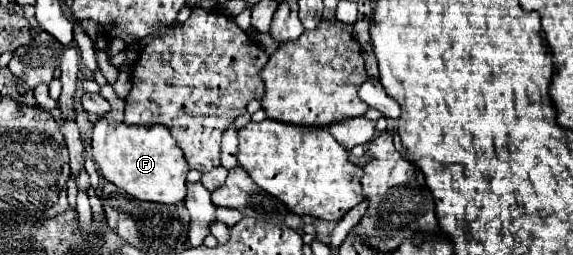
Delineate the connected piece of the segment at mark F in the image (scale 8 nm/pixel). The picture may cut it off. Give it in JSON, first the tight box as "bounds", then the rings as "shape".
{"bounds":[91,117,187,205],"shape":[[[101,117],[91,133],[93,159],[101,175],[139,201],[175,205],[185,199],[187,159],[165,125],[125,125]]]}

